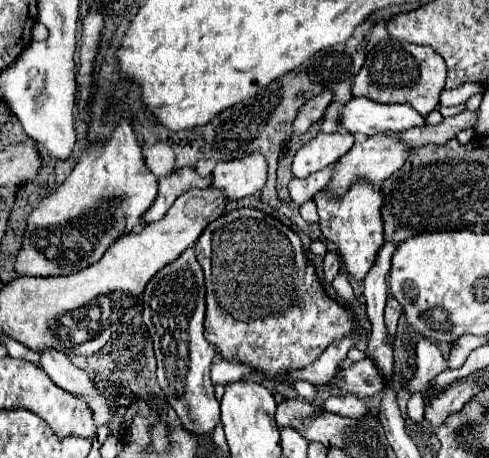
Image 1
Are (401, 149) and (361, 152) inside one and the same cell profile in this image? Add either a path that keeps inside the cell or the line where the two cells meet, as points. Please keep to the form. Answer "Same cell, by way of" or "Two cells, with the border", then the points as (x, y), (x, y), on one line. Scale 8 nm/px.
Same cell, by way of (378, 157)

